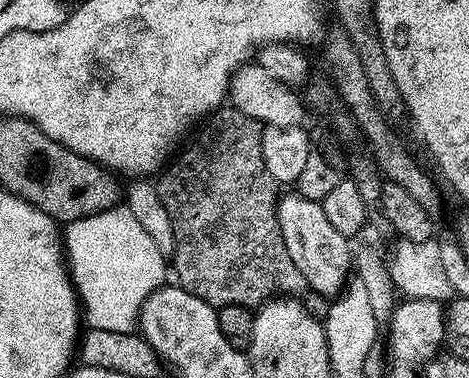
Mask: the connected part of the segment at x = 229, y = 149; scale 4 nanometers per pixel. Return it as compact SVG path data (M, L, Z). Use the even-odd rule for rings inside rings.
M222 106L208 116L207 122L196 132L197 140L160 172L161 180L155 183L159 201L163 202L172 223L171 267L175 269L176 284L215 308L237 304L255 309L274 297L295 297L308 290L306 278L291 260L279 229L279 187L263 162L263 131L261 123L238 107Z

